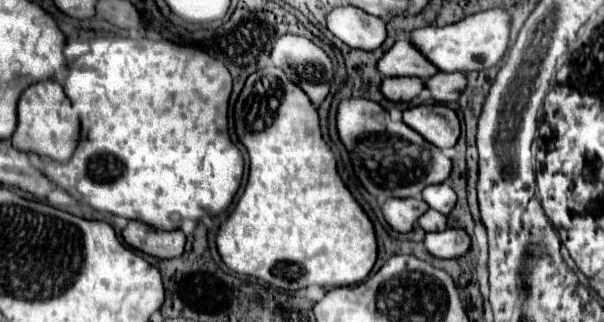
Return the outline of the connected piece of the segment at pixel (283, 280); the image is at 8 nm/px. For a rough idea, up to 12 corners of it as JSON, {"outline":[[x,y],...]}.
{"outline":[[281,69],[237,97],[249,183],[223,263],[285,291],[363,281],[375,231]]}

